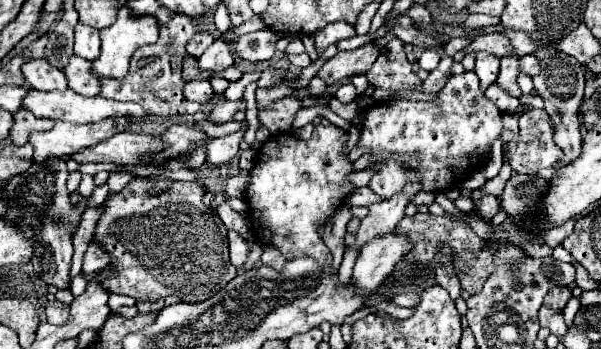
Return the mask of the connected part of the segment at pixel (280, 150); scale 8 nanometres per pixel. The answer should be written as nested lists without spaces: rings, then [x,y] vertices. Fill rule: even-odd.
[[[322,119],[320,125],[314,127],[314,133],[308,141],[298,139],[294,133],[280,133],[270,137],[256,151],[256,163],[250,171],[250,185],[246,191],[252,211],[252,229],[264,243],[278,247],[286,259],[312,257],[320,265],[332,265],[332,253],[324,245],[316,227],[324,223],[330,215],[334,215],[334,211],[344,203],[348,193],[354,189],[354,185],[346,179],[348,173],[354,171],[352,161],[346,155],[346,139],[348,139],[346,131],[334,127],[328,119]]]

